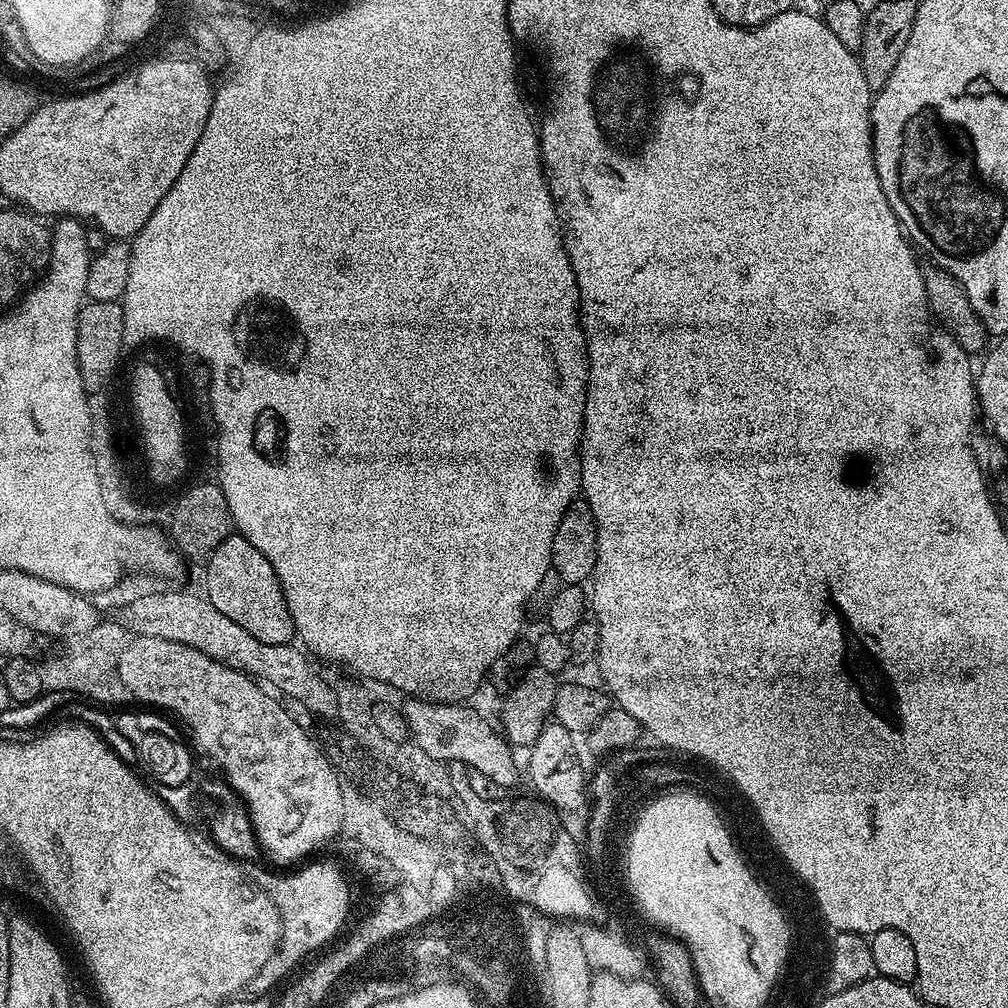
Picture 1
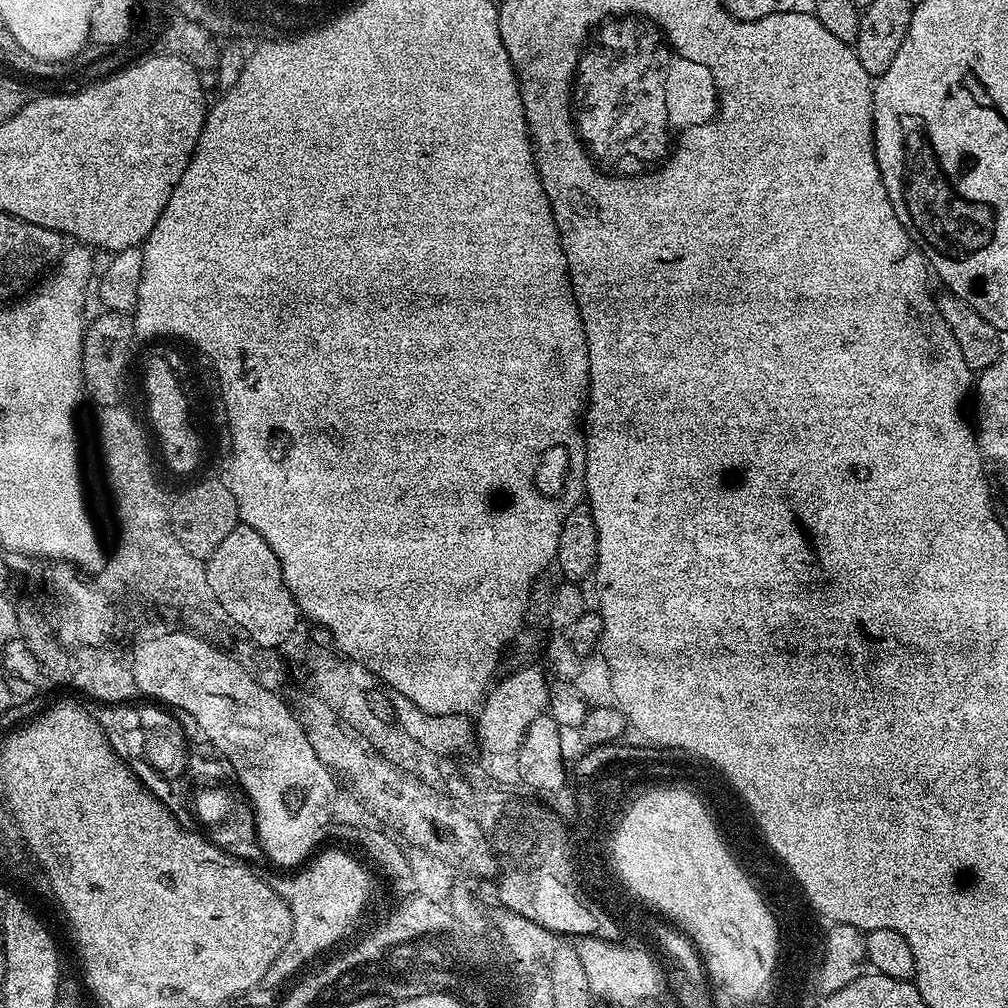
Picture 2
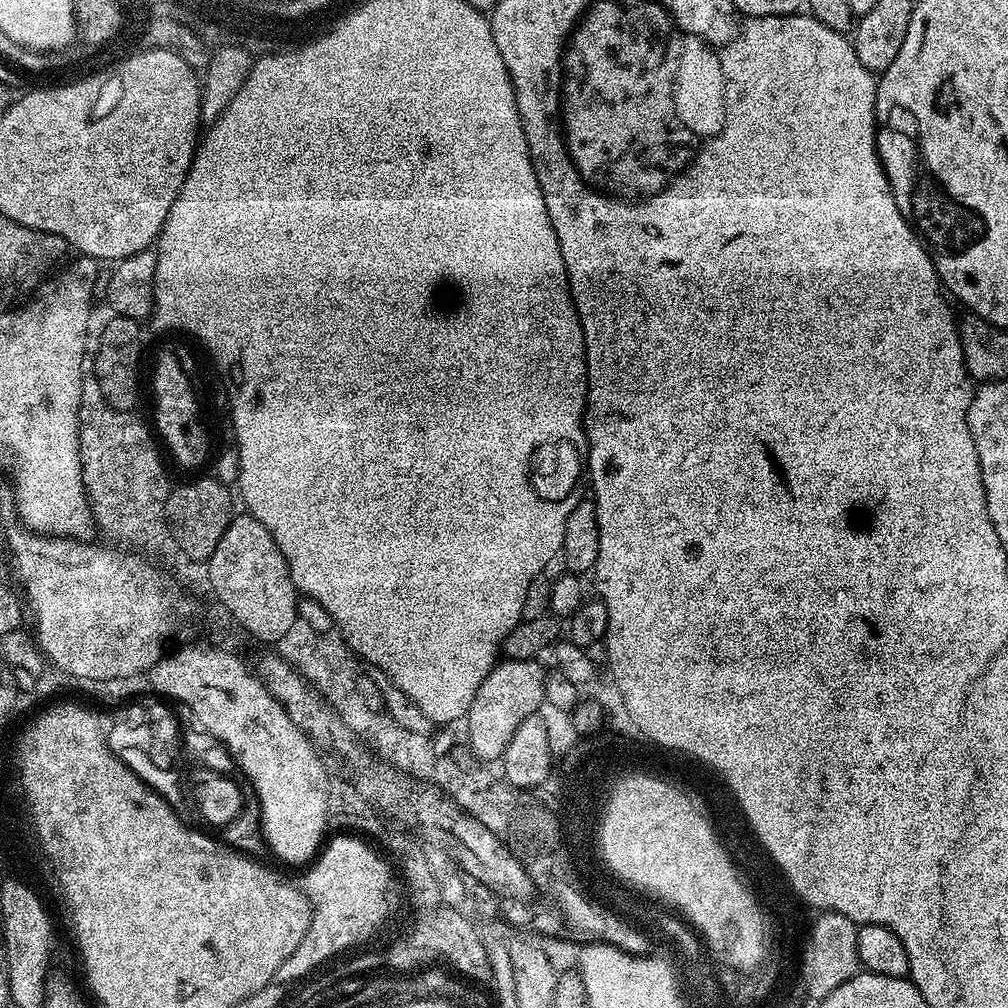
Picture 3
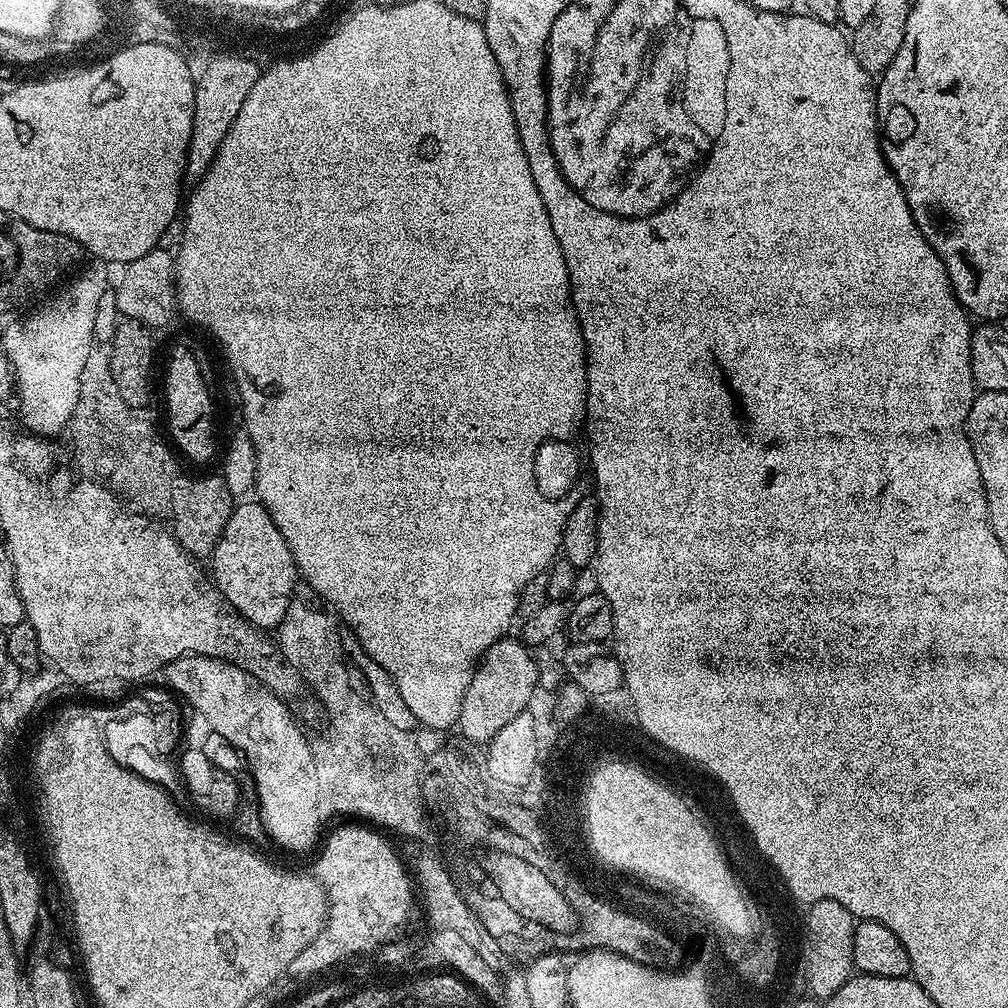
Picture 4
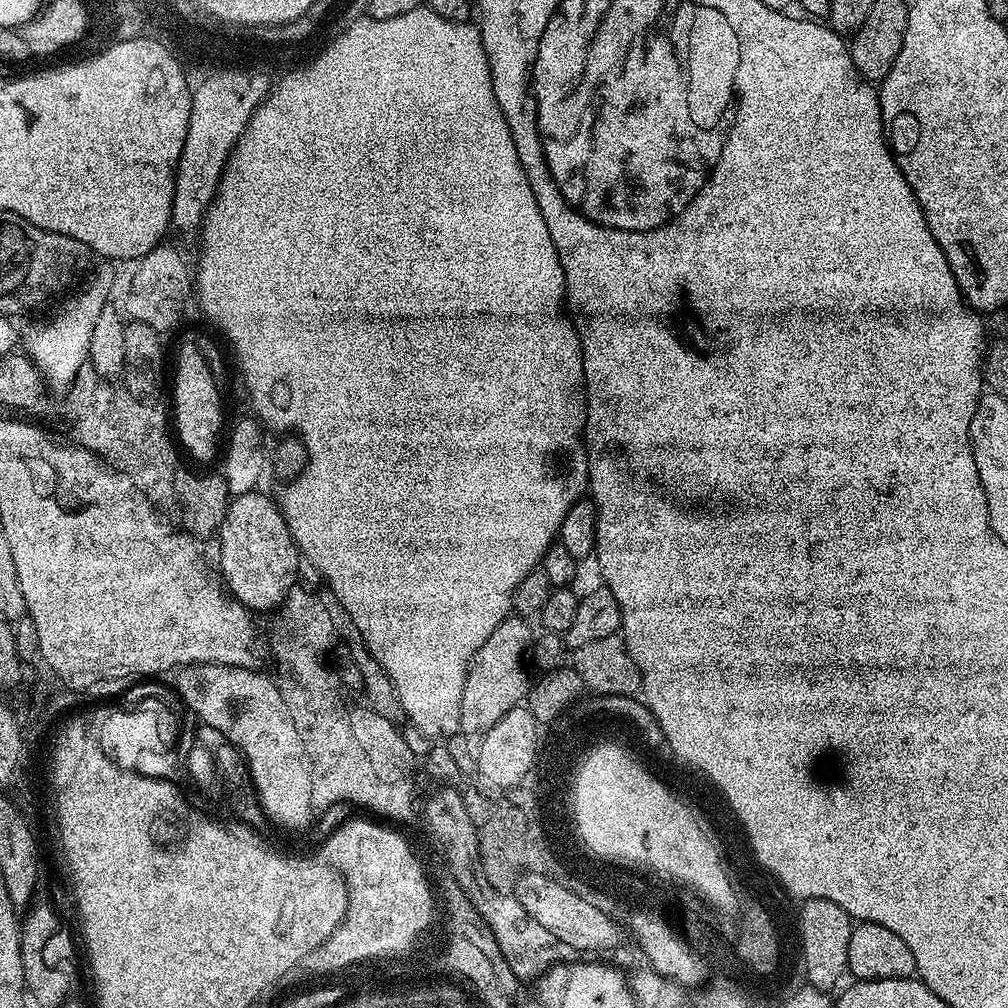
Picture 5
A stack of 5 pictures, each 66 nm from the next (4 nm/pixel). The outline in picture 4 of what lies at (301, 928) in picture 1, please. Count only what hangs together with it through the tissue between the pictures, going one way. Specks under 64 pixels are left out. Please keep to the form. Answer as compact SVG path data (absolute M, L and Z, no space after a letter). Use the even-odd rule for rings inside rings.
M346 822L342 826L345 830L354 830L354 834L350 832L346 836L344 832L340 836L338 826L333 827L312 869L334 906L334 920L316 944L296 958L292 964L294 972L318 970L340 956L378 944L396 930L408 908L408 882L394 858L392 842L383 833L364 824Z

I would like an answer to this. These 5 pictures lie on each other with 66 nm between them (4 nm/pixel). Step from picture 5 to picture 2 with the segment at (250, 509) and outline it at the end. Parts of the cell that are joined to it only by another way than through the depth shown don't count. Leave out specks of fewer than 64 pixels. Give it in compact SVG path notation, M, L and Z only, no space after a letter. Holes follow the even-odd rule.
M243 522L231 534L227 540L218 544L218 548L206 561L211 571L211 583L220 602L260 643L274 644L278 648L287 645L292 631L298 627L298 609L277 568L276 560L261 540L257 539L255 532L249 532L249 527Z

